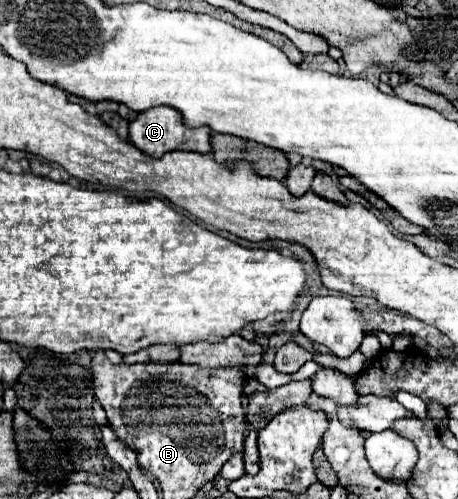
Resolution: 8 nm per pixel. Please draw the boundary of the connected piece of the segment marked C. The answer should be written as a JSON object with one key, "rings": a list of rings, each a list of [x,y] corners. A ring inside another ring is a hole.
{"rings":[[[156,106],[146,112],[140,112],[134,122],[130,122],[130,134],[128,140],[142,150],[144,154],[152,158],[162,158],[170,150],[190,150],[190,152],[200,152],[200,154],[210,154],[212,144],[210,144],[210,128],[188,128],[180,114],[170,108],[170,106]]]}

